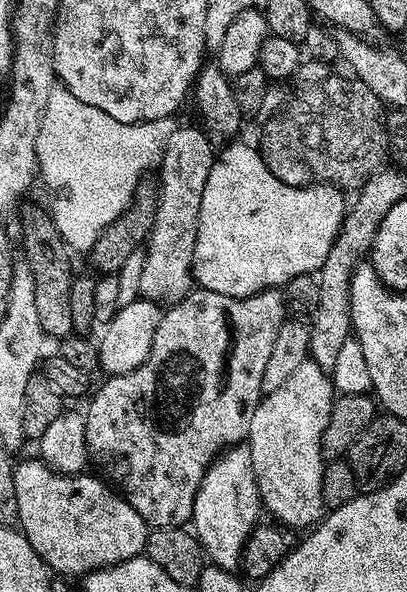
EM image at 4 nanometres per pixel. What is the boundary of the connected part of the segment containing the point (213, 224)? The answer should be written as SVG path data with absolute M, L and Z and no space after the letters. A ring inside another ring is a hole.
M239 142L230 143L233 145L229 148L222 149L220 147L218 149L213 166L209 170L209 178L205 182L205 194L201 194L201 214L197 222L197 242L195 243L193 262L191 263L194 283L199 288L204 288L217 294L252 296L258 292L264 292L266 288L279 288L298 276L309 276L318 273L319 267L325 262L325 254L329 254L337 234L343 228L343 218L347 215L349 207L348 201L343 201L344 193L336 188L334 184L306 184L304 188L289 186L285 182L281 182L281 178L277 178L265 166L263 155L259 153L258 147L251 145L250 148L247 144L235 143Z

